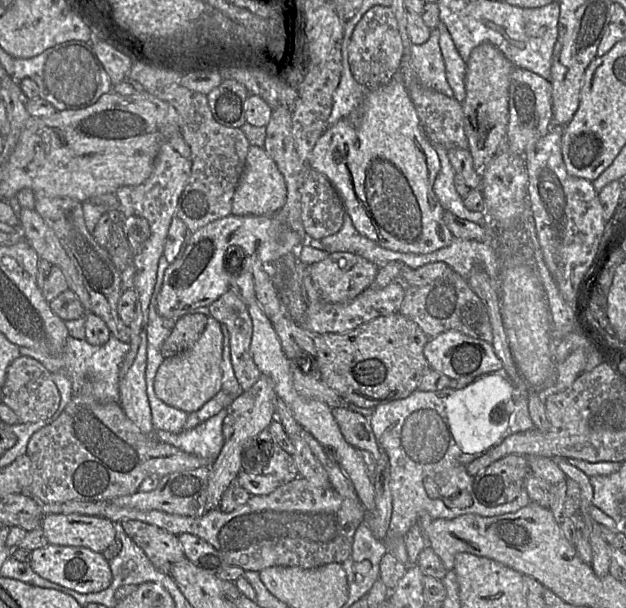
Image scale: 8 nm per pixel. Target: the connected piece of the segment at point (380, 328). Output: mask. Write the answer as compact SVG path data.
M399 312L376 317L346 332L313 334L313 338L320 379L346 402L361 408L409 396L429 368L423 349L430 338Z

